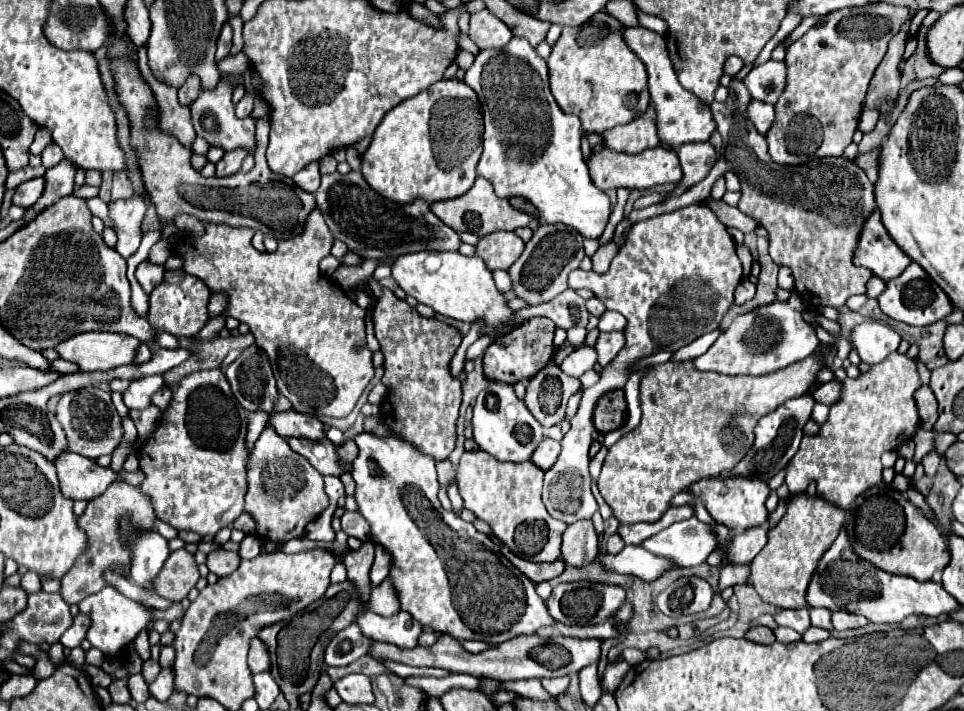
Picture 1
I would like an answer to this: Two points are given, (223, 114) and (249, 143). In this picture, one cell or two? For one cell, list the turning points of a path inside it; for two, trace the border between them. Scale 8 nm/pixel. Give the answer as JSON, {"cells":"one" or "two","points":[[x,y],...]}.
{"cells":"one","points":[[238,127]]}

